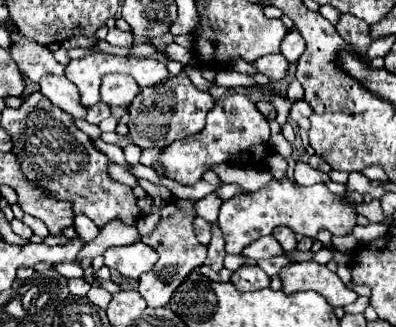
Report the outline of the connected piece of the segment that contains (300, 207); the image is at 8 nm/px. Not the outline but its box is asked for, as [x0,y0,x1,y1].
[217,177,356,255]

